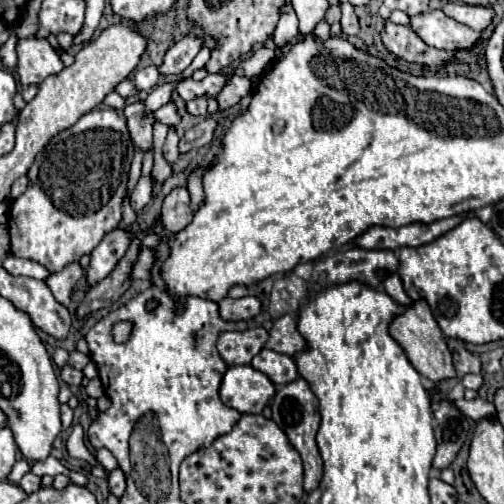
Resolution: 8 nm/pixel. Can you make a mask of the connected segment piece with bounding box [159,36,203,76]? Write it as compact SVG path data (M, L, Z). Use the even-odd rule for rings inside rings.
M185 36L181 38L179 42L175 42L163 56L163 62L159 66L159 72L161 74L167 74L167 76L173 76L173 74L181 74L189 64L191 60L197 56L197 52L201 50L203 42L201 38L197 36Z

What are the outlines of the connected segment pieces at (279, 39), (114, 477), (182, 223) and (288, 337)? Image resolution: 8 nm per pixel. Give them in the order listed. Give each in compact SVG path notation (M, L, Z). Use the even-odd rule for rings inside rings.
M285 6L283 12L281 12L281 20L279 20L279 24L277 24L277 30L275 30L275 34L273 34L275 50L285 48L285 46L291 44L297 36L299 36L299 30L297 30L295 10L293 10L291 6Z
M117 468L117 470L113 470L111 474L109 474L109 492L113 494L113 496L117 496L117 498L121 498L121 494L125 492L125 474Z
M173 188L165 200L163 200L163 208L161 208L161 216L157 218L157 222L171 234L177 234L179 230L183 230L189 222L193 220L193 212L189 206L189 192L185 188Z
M285 314L273 322L273 328L269 332L269 340L265 346L281 354L295 356L297 352L305 350L307 344L305 344L305 338L297 330L297 320Z

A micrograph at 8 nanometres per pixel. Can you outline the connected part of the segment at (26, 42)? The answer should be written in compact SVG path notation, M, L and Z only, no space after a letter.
M19 38L17 40L17 72L21 76L23 86L41 84L49 74L57 74L63 70L63 62L55 48L47 42L47 38Z

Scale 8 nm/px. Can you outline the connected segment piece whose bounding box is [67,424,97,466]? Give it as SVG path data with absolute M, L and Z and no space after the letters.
M77 424L77 426L73 426L73 430L71 430L71 436L69 436L69 440L67 440L67 452L69 452L69 456L73 456L73 458L83 458L83 460L87 460L89 464L97 464L97 460L91 456L91 452L85 448L85 442L83 442L83 428Z

